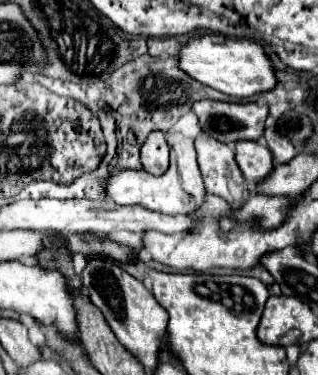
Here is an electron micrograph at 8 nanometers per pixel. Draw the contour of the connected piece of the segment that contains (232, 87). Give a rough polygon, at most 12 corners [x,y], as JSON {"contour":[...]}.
{"contour":[[203,34],[179,66],[205,86],[249,98],[279,80],[253,40]]}

